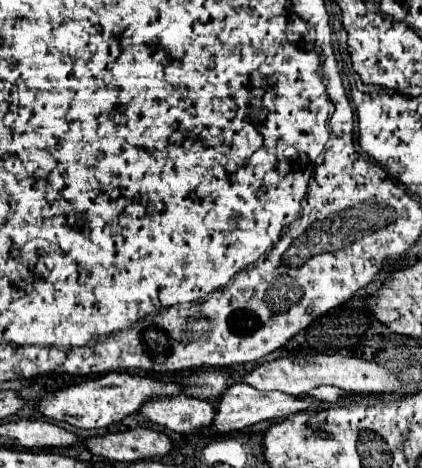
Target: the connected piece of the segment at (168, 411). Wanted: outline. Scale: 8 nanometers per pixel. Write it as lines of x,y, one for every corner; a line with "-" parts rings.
181,392
173,396
149,398
139,408
139,414
173,432
197,434
199,428
213,422
215,408
205,400
191,398

